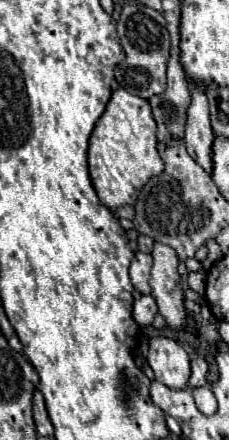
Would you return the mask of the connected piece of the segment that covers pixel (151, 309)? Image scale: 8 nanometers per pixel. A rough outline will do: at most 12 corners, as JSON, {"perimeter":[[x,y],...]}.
{"perimeter":[[152,296],[134,302],[132,316],[140,328],[152,324],[158,306]]}

